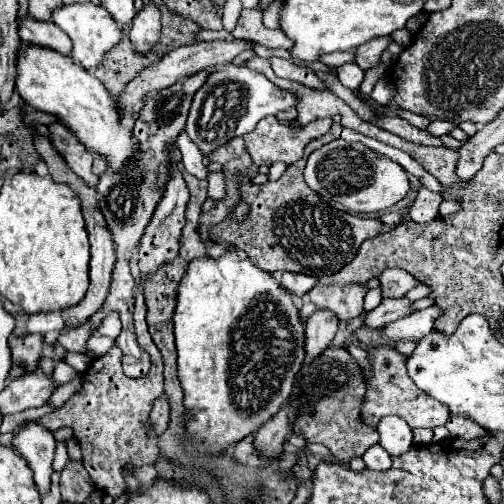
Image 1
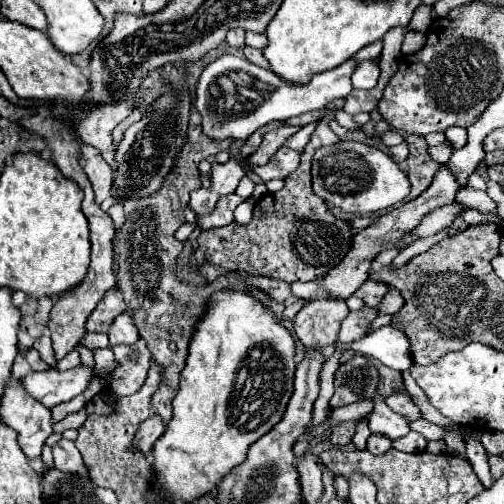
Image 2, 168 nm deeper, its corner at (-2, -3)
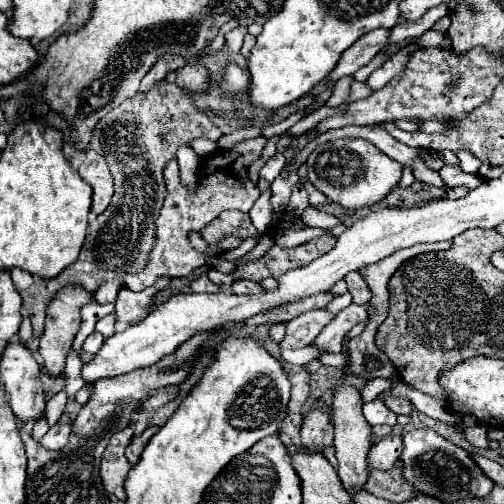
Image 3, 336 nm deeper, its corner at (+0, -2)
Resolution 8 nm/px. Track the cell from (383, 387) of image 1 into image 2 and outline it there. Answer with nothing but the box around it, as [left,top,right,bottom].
[385,393,421,421]

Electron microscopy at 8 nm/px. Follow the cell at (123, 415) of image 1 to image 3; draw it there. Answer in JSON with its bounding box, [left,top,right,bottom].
[101,424,135,500]

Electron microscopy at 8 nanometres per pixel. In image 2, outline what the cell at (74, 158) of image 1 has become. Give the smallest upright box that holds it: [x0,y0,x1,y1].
[81,145,113,203]

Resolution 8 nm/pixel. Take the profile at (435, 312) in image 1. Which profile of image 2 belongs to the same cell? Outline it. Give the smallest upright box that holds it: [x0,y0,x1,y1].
[335,327,411,373]

